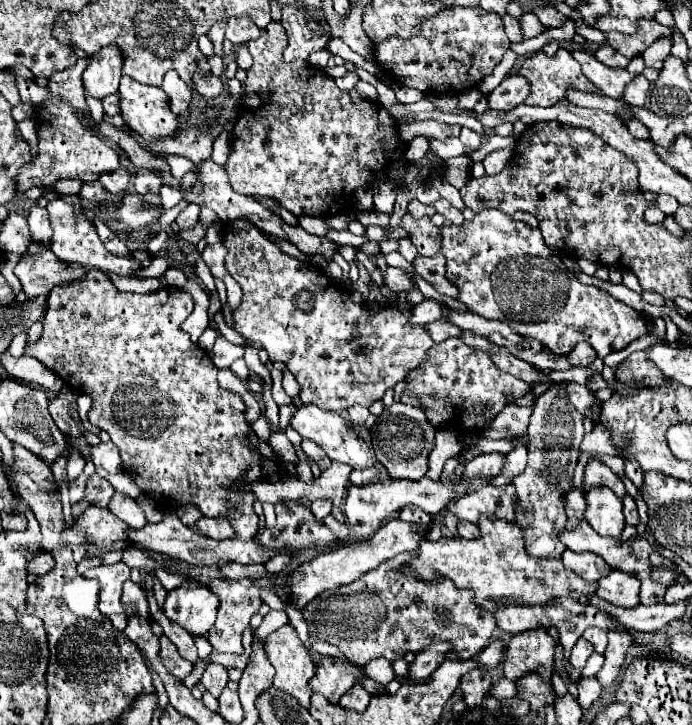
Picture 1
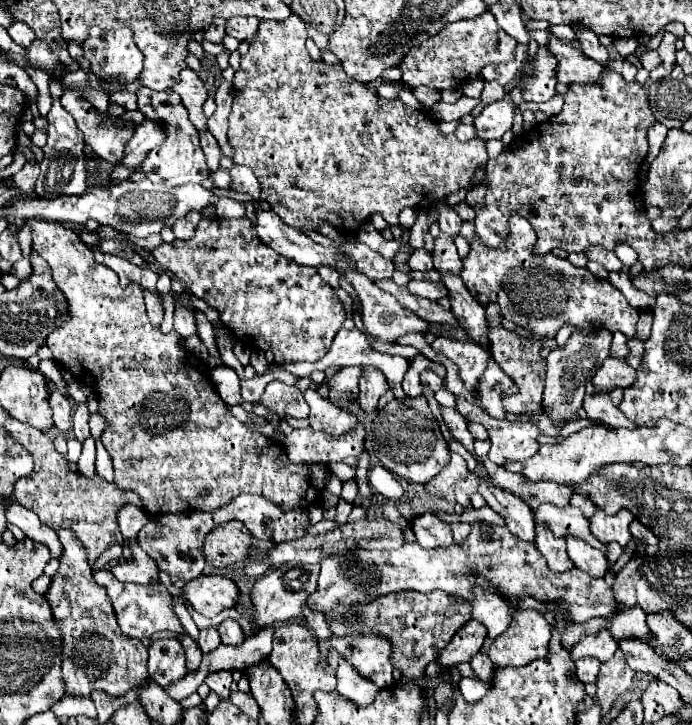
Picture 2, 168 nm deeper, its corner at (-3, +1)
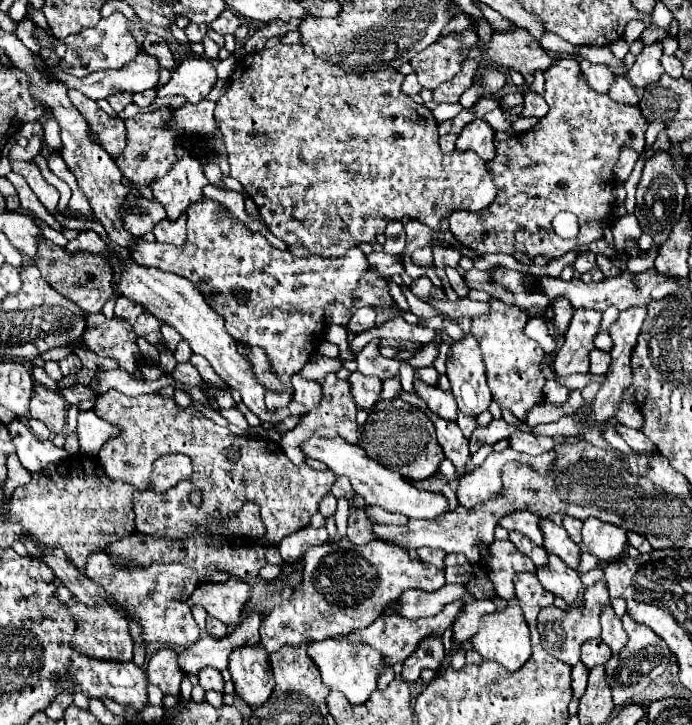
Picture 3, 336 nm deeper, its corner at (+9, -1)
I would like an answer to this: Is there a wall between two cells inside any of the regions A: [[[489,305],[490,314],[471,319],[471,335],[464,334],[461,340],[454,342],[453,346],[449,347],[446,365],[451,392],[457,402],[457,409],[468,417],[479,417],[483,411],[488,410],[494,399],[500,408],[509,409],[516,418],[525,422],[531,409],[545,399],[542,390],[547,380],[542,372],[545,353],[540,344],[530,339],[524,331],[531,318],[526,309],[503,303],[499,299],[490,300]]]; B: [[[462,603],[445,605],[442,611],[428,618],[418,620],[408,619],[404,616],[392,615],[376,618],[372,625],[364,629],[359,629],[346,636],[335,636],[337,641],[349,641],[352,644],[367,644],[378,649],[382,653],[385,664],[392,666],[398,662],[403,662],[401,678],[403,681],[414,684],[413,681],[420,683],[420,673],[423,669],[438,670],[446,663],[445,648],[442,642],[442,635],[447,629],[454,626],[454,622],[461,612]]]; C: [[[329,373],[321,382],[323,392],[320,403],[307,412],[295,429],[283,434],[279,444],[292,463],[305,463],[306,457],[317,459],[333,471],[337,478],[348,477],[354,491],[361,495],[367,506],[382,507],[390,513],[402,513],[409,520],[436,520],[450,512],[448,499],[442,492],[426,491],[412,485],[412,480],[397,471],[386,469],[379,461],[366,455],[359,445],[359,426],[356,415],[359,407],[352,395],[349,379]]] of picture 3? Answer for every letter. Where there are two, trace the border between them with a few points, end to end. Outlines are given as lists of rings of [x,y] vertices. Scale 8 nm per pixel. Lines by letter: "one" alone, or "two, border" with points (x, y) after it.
A: two, border (470, 336), (475, 338), (479, 347), (487, 387), (493, 398)
B: two, border (440, 638), (434, 635), (424, 638), (411, 655), (402, 661)
C: two, border (358, 444), (338, 435), (309, 435), (300, 444), (300, 450), (306, 456)

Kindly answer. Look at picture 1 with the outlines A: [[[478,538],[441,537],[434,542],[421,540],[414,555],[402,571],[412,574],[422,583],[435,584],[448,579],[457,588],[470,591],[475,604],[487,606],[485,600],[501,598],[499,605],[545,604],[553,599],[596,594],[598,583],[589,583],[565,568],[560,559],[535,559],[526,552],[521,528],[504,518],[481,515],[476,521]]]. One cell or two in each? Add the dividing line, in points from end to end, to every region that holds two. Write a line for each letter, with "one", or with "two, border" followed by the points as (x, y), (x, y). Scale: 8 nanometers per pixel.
A: one

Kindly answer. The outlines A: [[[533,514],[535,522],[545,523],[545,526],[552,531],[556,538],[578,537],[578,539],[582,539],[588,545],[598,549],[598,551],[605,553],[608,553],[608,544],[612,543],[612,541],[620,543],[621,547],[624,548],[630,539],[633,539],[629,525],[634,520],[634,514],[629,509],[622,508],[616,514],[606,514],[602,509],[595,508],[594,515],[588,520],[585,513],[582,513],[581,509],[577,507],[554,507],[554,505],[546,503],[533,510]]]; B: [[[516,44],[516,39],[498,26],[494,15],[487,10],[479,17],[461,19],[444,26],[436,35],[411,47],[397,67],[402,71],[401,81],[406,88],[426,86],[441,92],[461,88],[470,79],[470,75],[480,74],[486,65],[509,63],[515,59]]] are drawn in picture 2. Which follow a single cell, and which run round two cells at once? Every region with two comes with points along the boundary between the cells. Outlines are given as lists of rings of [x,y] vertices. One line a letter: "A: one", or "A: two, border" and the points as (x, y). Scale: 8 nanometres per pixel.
A: two, border (589, 520), (589, 530), (601, 542), (607, 544)
B: one

